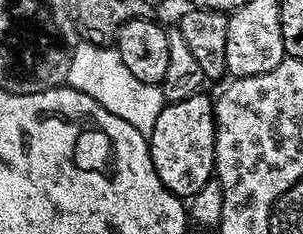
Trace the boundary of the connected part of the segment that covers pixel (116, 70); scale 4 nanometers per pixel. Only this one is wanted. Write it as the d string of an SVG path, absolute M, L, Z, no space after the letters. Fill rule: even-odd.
M91 43L77 44L73 59L69 65L67 84L71 88L82 91L82 95L90 95L94 103L106 107L110 115L118 115L118 119L126 119L130 127L142 134L154 131L154 123L158 123L158 115L164 110L164 90L160 85L142 83L122 63L122 55L115 47L94 45Z

